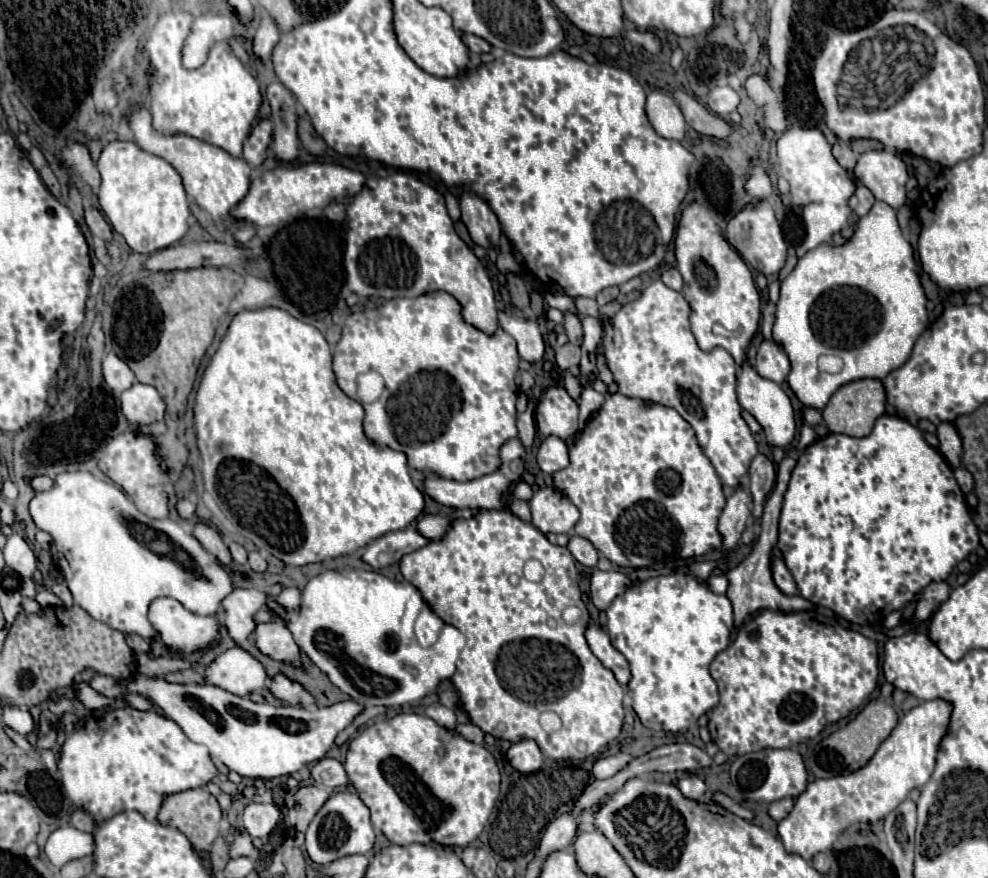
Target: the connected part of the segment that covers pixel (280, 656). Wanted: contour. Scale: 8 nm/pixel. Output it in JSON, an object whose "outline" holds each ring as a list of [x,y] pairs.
{"outline":[[[282,622],[276,624],[258,624],[256,628],[256,646],[272,656],[274,660],[286,660],[292,664],[300,664],[298,646],[292,640],[292,634]]]}

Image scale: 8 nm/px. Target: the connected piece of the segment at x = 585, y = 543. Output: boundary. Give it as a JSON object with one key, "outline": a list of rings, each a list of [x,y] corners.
{"outline":[[[572,534],[570,540],[568,540],[568,550],[572,552],[572,556],[584,564],[584,566],[590,566],[594,568],[596,562],[598,562],[598,550],[592,546],[590,540],[578,536],[578,534]]]}

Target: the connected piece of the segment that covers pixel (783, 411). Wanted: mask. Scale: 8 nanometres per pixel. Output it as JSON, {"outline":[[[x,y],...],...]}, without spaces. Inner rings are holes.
{"outline":[[[744,358],[736,374],[736,394],[738,394],[738,402],[742,404],[742,408],[748,410],[762,424],[770,446],[786,446],[792,442],[794,432],[796,432],[796,422],[794,422],[794,410],[792,410],[790,398],[776,382],[762,378],[756,372],[756,368],[748,362],[748,358]]]}

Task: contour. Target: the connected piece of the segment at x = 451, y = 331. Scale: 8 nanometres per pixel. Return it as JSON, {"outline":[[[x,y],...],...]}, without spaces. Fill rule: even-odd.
{"outline":[[[436,292],[436,294],[426,294],[426,296],[418,296],[418,298],[392,298],[382,306],[376,308],[362,308],[356,312],[350,312],[344,320],[342,326],[342,338],[334,348],[334,374],[336,374],[336,382],[338,386],[350,394],[356,392],[356,376],[368,370],[378,372],[384,382],[386,388],[382,392],[382,396],[366,406],[366,416],[364,416],[364,432],[366,436],[380,444],[380,446],[388,446],[392,450],[404,452],[408,458],[408,466],[414,470],[422,470],[426,474],[434,474],[434,476],[442,476],[442,478],[450,478],[450,480],[458,480],[458,482],[466,482],[472,478],[480,478],[484,474],[492,474],[502,466],[500,460],[500,448],[518,436],[518,428],[516,428],[516,398],[518,398],[518,386],[514,382],[516,370],[518,370],[518,352],[516,352],[516,340],[504,332],[502,328],[494,334],[494,336],[486,336],[484,332],[476,330],[474,326],[468,326],[462,316],[460,316],[460,304],[456,302],[456,298],[452,298],[446,292]]]}

